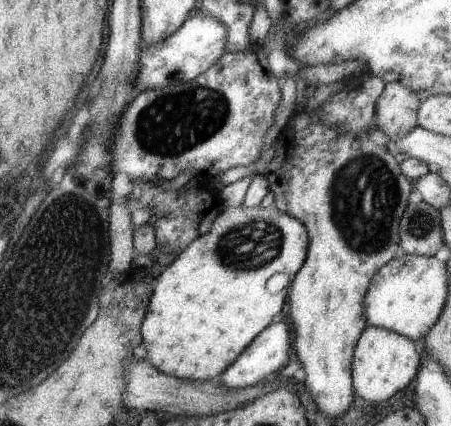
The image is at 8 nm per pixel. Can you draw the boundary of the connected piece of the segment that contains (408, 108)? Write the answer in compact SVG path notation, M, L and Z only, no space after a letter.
M388 82L376 100L375 125L390 138L402 137L418 126L419 105L416 92L400 82Z

